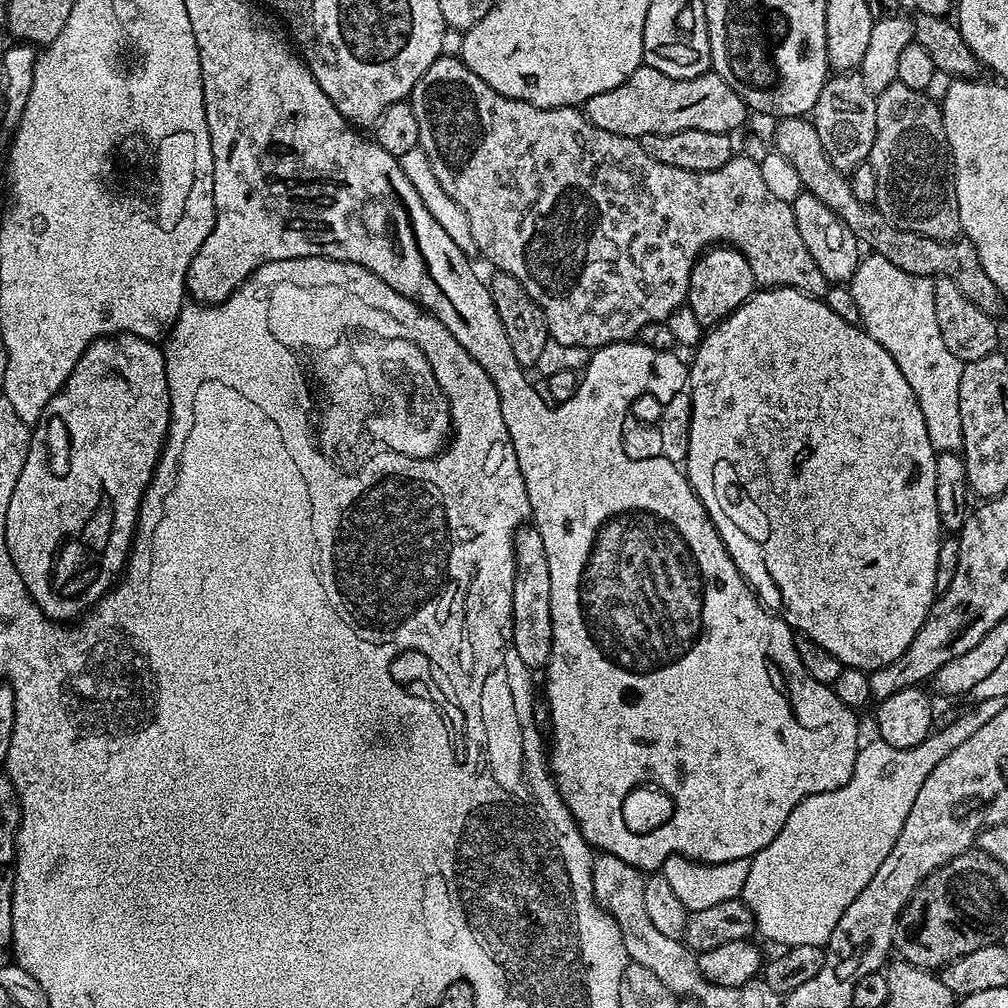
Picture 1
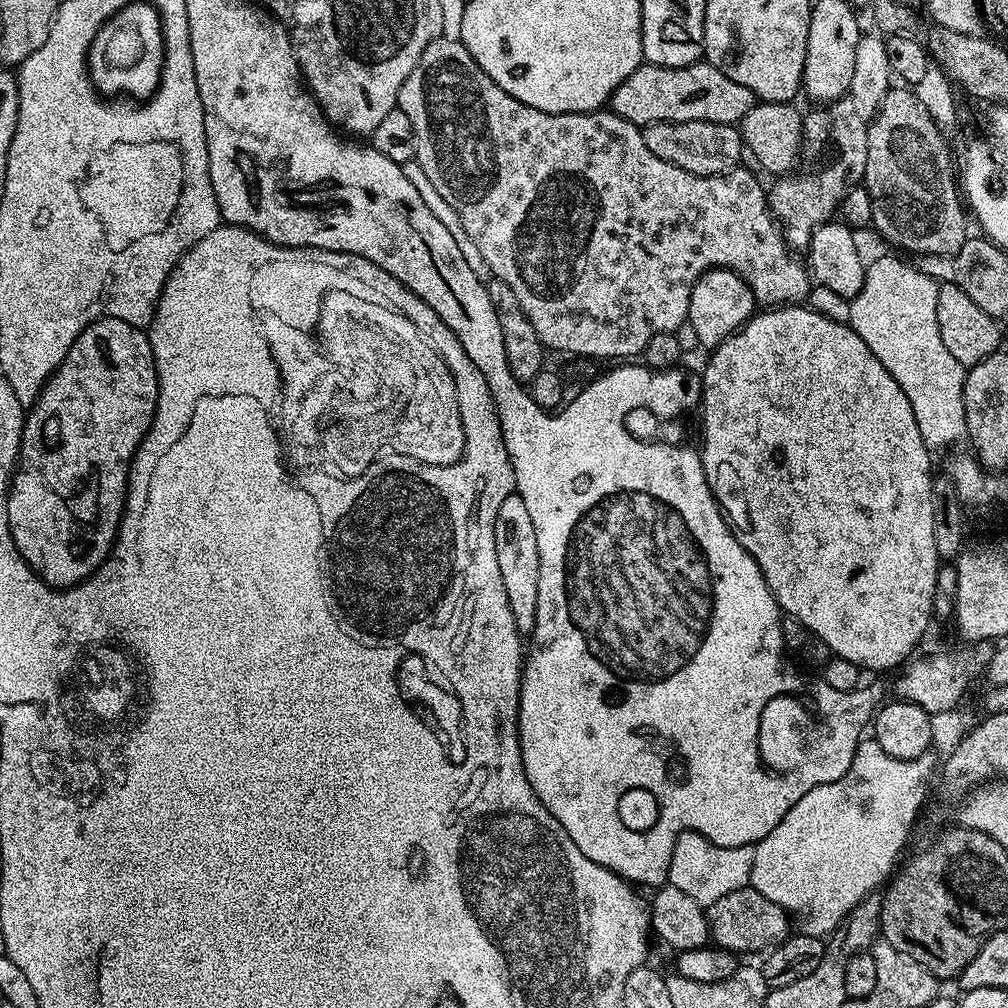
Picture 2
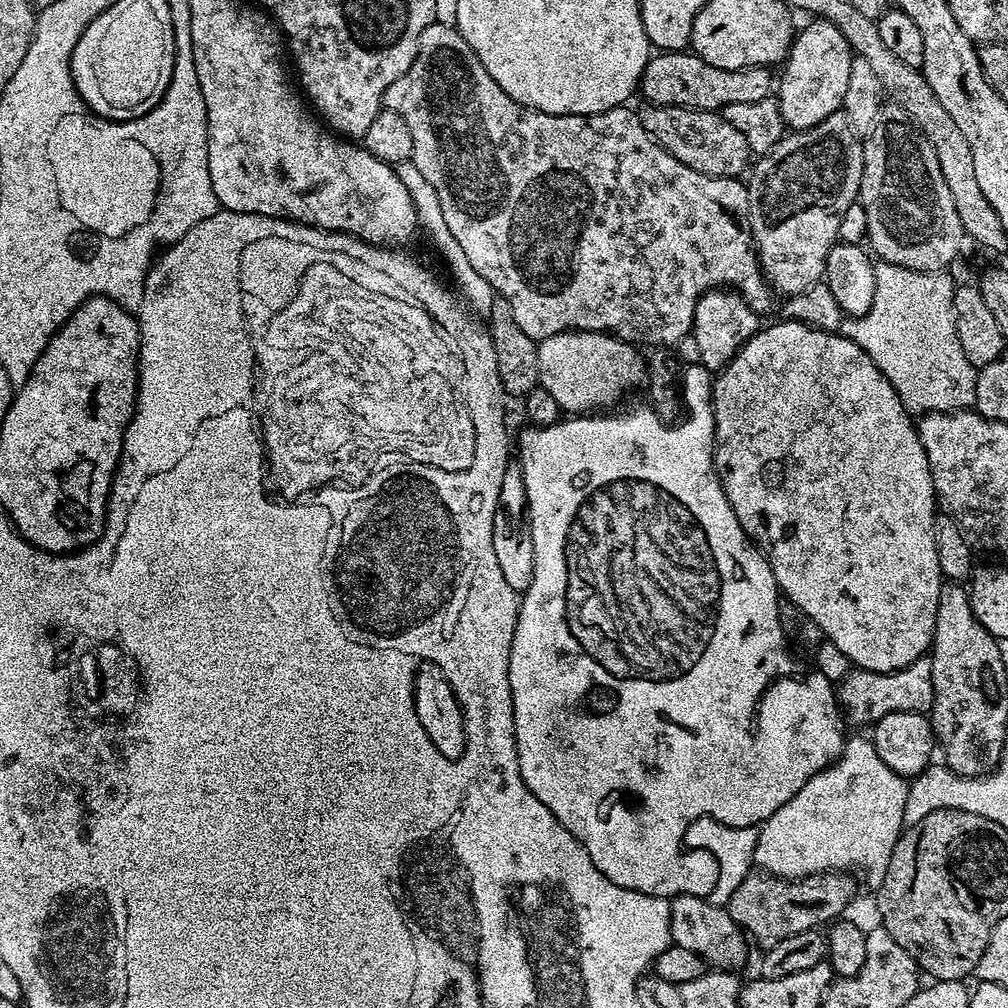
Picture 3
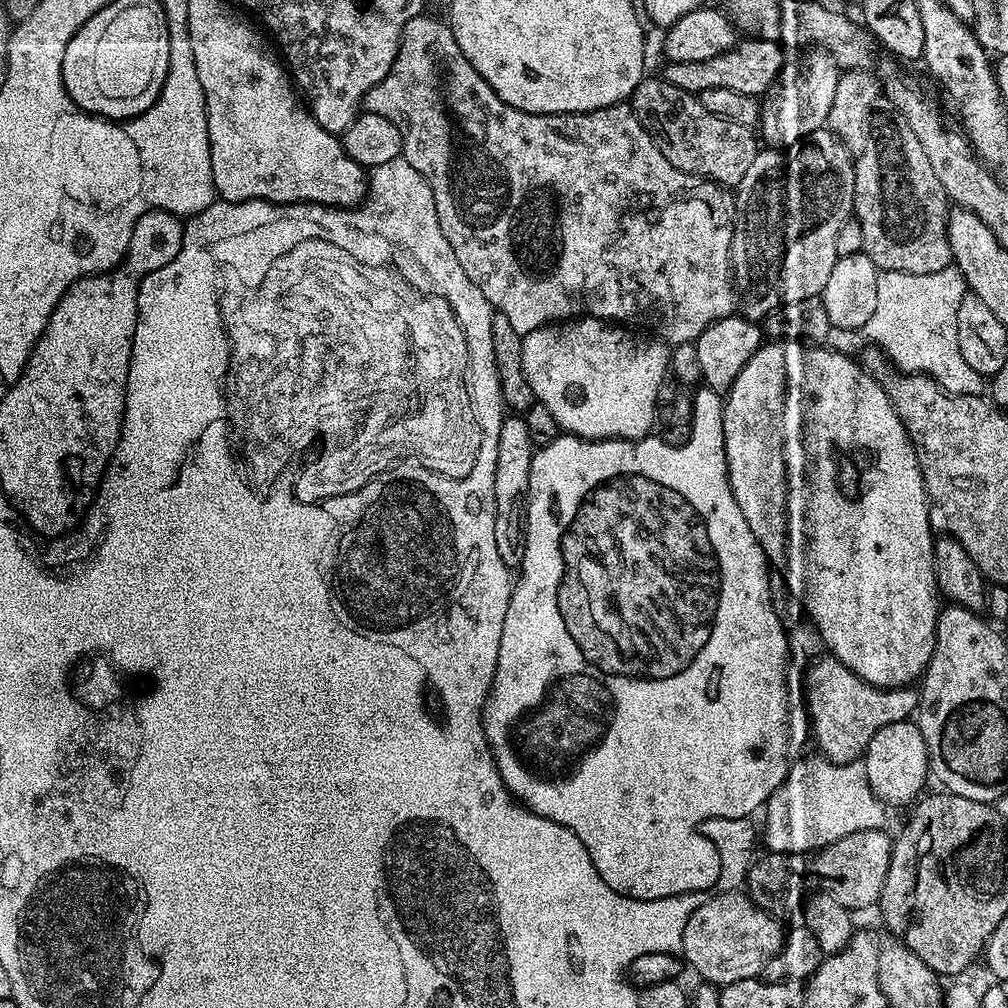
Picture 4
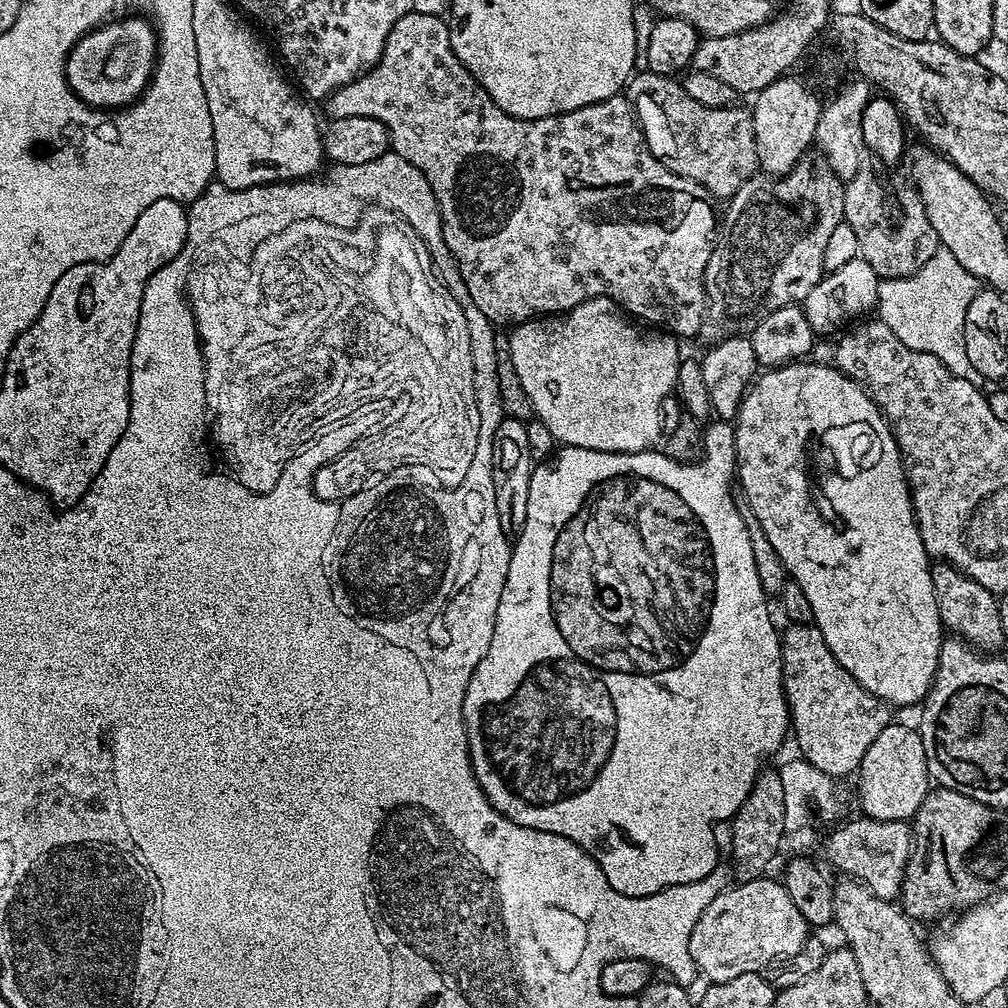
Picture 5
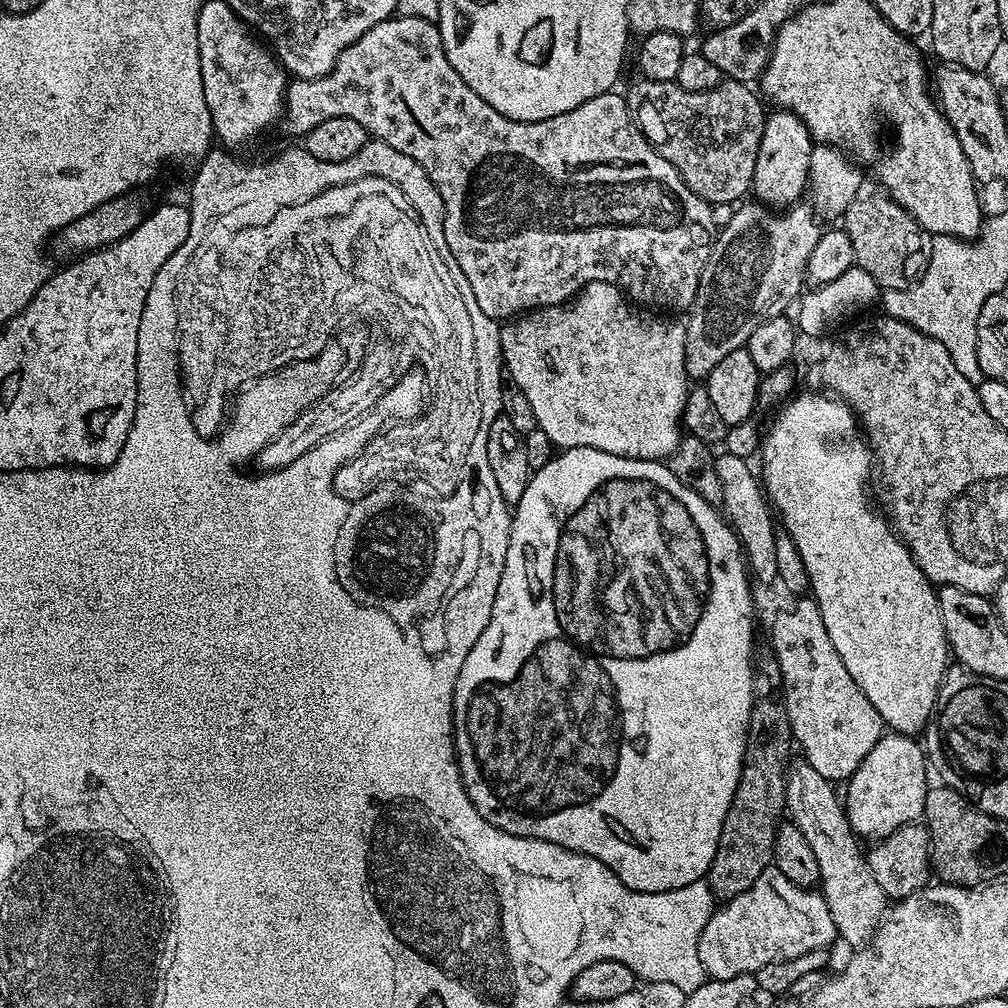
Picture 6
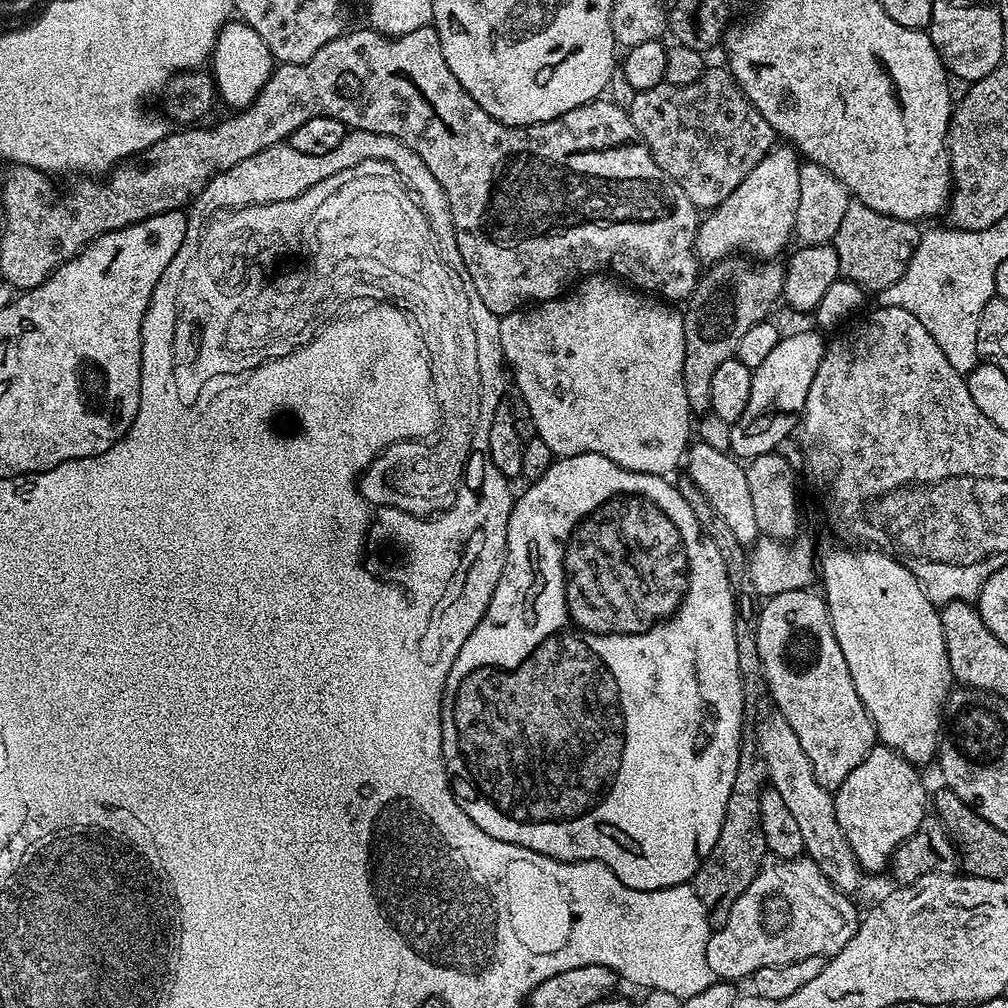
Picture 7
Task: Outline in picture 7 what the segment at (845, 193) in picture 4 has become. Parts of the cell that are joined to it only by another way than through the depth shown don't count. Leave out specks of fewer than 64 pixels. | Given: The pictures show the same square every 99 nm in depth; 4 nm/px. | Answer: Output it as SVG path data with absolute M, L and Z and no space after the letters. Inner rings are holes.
M744 258L715 261L712 268L696 281L696 288L686 301L684 314L684 361L682 382L693 413L704 414L711 409L710 385L718 366L733 359L738 342L750 326L769 319L772 307L784 295L784 264L780 262L749 262Z

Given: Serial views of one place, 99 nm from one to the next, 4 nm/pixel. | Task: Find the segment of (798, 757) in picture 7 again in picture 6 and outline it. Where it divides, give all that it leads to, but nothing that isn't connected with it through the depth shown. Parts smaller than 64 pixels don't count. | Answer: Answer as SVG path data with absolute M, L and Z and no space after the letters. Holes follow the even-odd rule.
M797 758L793 764L791 761L786 775L784 806L791 823L802 830L814 859L818 861L818 888L830 910L830 918L834 918L836 935L841 941L844 939L848 944L856 944L852 946L863 945L860 944L863 940L871 941L875 937L876 928L884 919L890 901L870 871L865 849L860 849L861 841L844 813L841 797L832 789L835 788L833 781L822 778L822 774L818 774L818 770L803 758Z

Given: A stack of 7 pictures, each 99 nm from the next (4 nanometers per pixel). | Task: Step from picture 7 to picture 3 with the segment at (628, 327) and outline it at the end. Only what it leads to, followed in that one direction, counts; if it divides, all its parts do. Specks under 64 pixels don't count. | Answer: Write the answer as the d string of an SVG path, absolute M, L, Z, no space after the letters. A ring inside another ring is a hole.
M559 332L550 338L539 341L539 343L536 345L536 349L538 350L538 374L540 375L539 387L550 390L550 395L552 395L552 397L558 401L558 406L561 408L561 410L568 414L592 414L597 410L611 409L608 408L611 406L611 404L618 403L619 400L622 399L623 396L626 395L627 392L639 382L639 380L641 383L641 381L643 381L646 376L646 360L642 354L640 357L639 350L641 351L641 349L637 347L635 343L629 342L627 340L621 340L620 337L611 335L607 332Z

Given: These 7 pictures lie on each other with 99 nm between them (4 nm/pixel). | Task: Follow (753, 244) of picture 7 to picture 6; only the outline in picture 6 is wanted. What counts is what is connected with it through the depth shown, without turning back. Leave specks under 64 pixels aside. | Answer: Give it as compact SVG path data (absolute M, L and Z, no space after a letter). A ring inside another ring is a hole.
M772 110L767 113L762 130L762 146L758 146L758 162L754 166L751 191L755 199L769 206L791 206L805 195L808 188L812 135L792 112Z

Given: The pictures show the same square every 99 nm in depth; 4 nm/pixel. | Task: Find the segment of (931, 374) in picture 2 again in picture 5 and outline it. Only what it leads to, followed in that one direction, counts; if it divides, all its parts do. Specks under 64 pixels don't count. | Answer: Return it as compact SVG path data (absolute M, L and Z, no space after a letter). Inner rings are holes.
M943 246L936 251L934 258L922 266L913 276L881 279L878 290L878 316L894 334L910 350L922 350L926 354L934 354L958 378L966 378L966 382L980 386L985 383L982 374L974 370L970 358L966 358L966 310L970 302L974 302L978 291L978 281L954 254L950 254Z

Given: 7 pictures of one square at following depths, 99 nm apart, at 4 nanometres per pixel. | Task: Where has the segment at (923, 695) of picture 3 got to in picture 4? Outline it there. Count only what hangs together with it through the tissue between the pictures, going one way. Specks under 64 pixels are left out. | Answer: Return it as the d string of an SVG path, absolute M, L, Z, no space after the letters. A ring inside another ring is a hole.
M831 654L813 659L809 664L812 665L809 666L808 673L802 676L802 693L803 699L808 705L810 736L813 741L816 739L816 744L820 747L817 749L823 756L835 764L860 760L864 751L870 746L870 738L874 738L874 734L878 734L878 730L882 730L882 726L890 726L894 722L909 719L919 709L920 693L915 687L875 688Z

